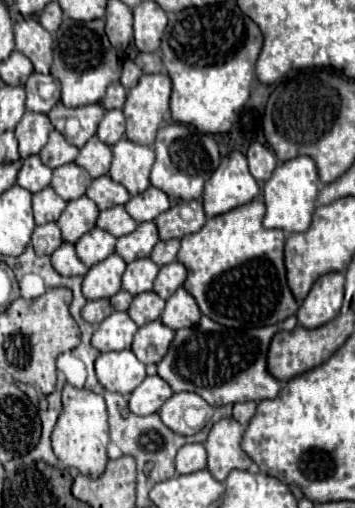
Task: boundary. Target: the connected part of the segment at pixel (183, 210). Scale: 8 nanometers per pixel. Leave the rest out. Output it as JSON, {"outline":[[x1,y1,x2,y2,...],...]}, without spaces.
{"outline":[[191,200,171,206,167,212,157,216,155,224,159,228,159,238,171,240,171,238,183,238,187,234,199,232,205,220,207,216,203,212,201,200]]}

